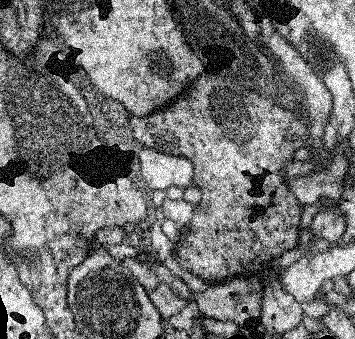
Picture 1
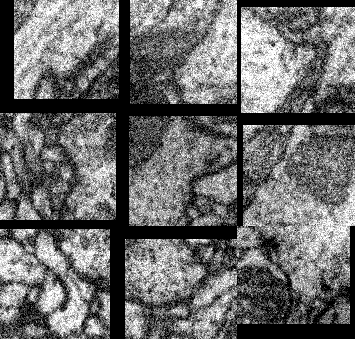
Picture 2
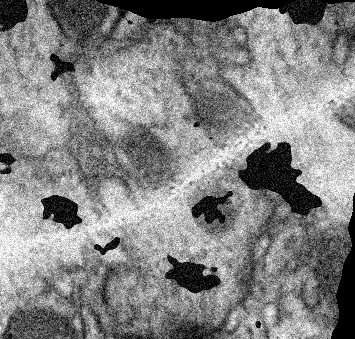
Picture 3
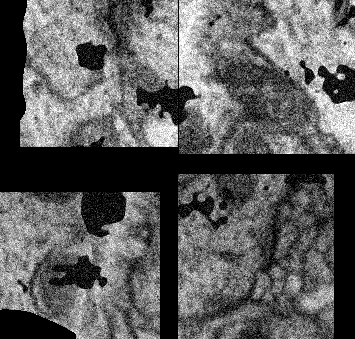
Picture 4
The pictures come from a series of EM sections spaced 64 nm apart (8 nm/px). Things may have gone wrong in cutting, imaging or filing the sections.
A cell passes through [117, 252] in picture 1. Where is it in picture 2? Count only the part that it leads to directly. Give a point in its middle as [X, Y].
[226, 280]

